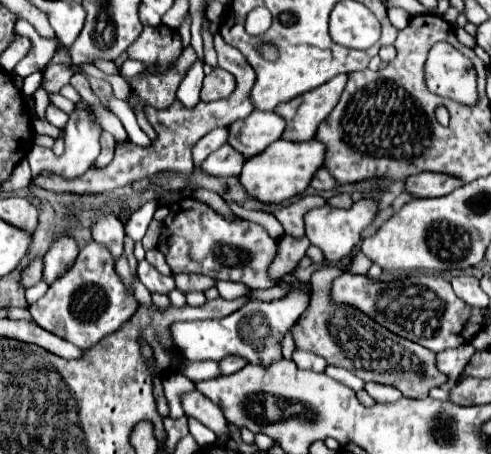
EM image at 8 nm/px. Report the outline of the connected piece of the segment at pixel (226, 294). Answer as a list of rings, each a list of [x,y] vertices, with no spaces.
[[[218,280],[216,288],[218,288],[220,296],[226,298],[226,300],[234,300],[234,298],[252,294],[252,290],[246,284],[240,284],[240,282],[222,282],[222,280]]]

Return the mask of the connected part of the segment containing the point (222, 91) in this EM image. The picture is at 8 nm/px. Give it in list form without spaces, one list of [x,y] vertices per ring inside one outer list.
[[[214,70],[210,76],[204,78],[202,84],[202,100],[204,102],[214,102],[214,100],[222,100],[226,96],[232,94],[236,82],[234,76],[228,74],[226,70]]]

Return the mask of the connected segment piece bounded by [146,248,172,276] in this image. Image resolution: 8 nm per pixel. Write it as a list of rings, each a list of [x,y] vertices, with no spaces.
[[[158,248],[148,250],[148,252],[146,252],[146,260],[148,260],[158,272],[162,272],[162,274],[166,274],[166,276],[172,274],[172,272],[170,272],[170,266],[168,266],[166,260],[164,260],[164,254],[162,254]]]

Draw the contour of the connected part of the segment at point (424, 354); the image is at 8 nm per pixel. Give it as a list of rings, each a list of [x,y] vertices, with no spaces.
[[[324,266],[312,274],[312,302],[300,316],[300,322],[296,322],[292,328],[292,336],[298,348],[326,358],[326,362],[332,366],[350,370],[364,382],[390,384],[408,398],[426,398],[432,388],[448,382],[448,376],[436,370],[434,352],[428,352],[424,346],[396,336],[394,332],[368,318],[364,312],[356,310],[356,306],[332,302],[332,274],[334,272],[330,266]]]

